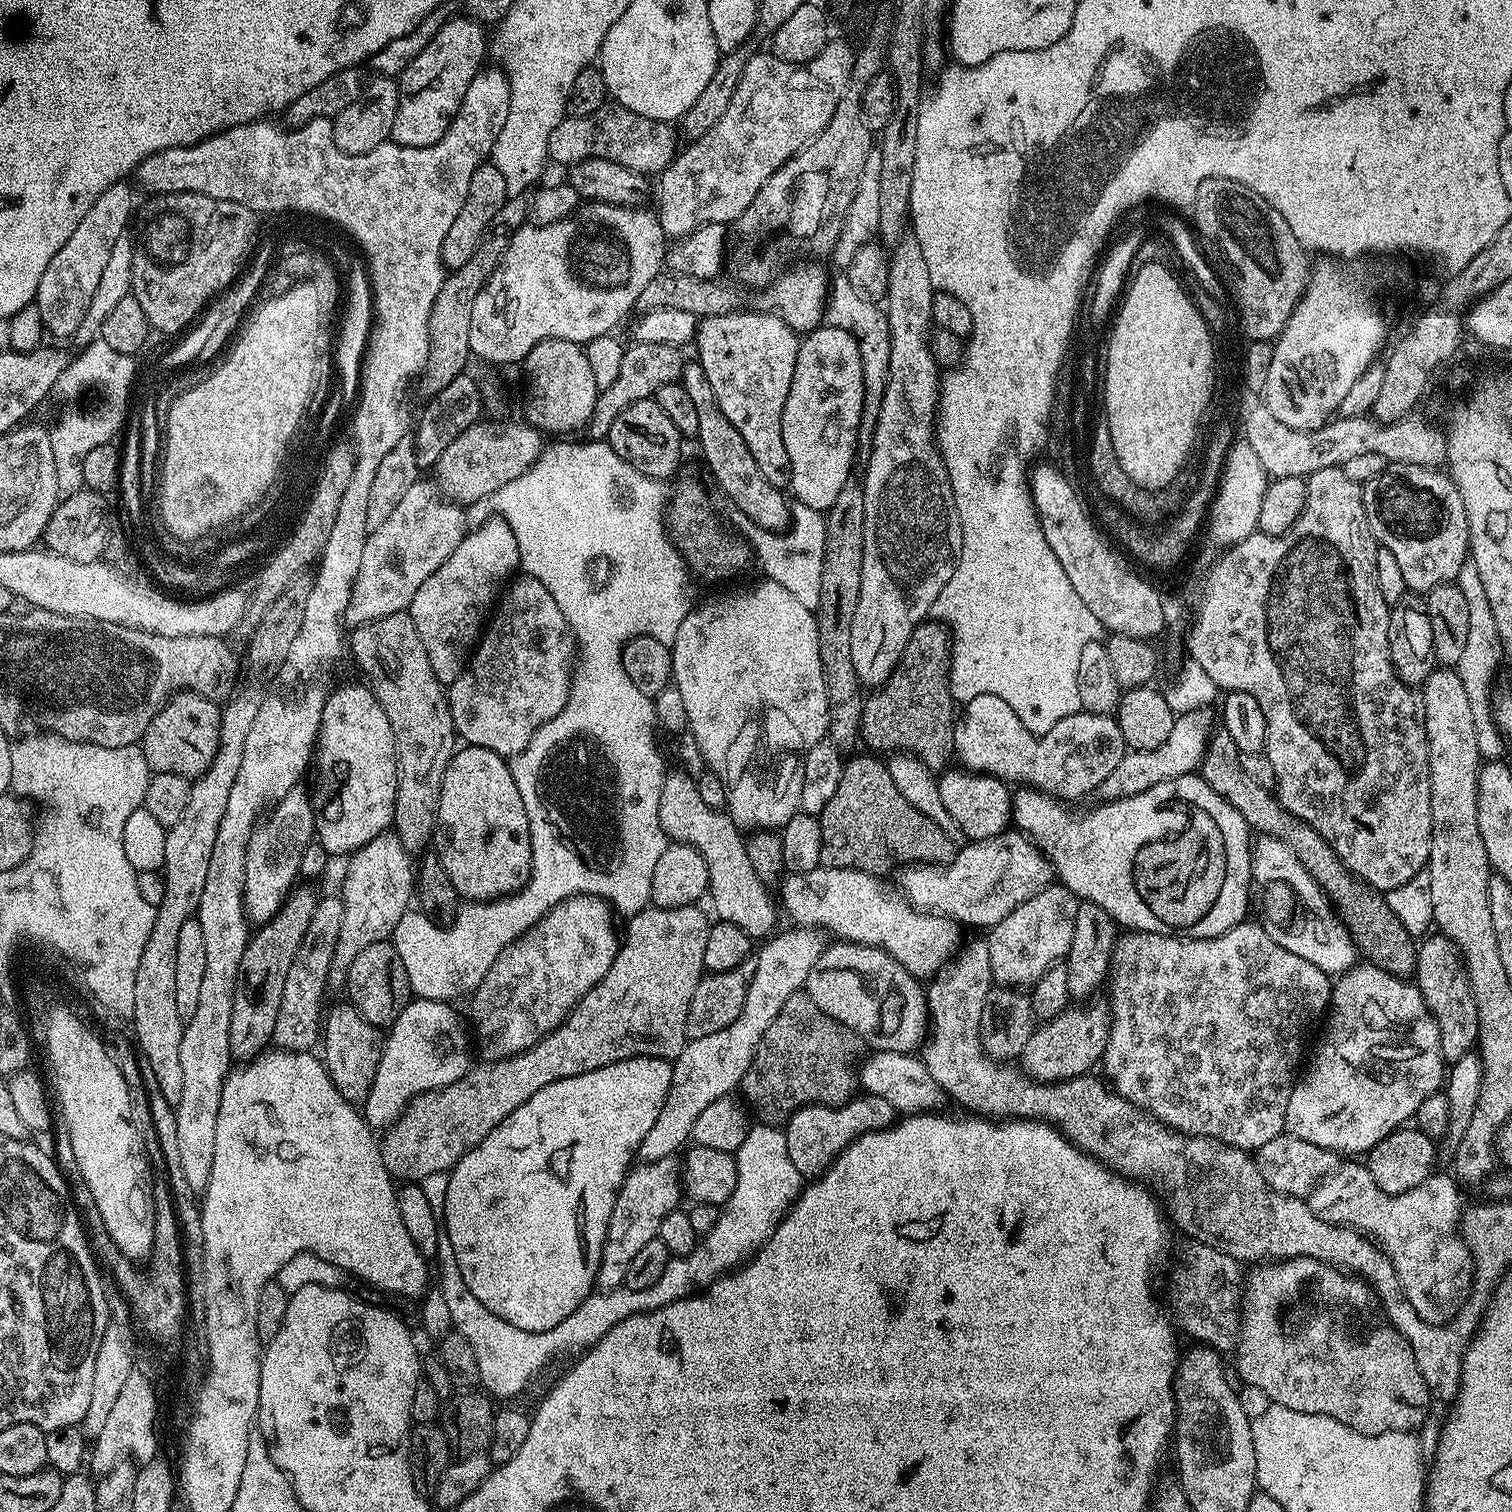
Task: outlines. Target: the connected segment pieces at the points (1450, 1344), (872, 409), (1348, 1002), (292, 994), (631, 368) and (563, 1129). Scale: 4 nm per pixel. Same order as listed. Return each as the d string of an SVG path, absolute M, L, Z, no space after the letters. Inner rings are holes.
M1411 1310L1396 1313L1393 1311L1390 1316L1392 1324L1410 1342L1414 1358L1418 1362L1418 1370L1422 1370L1422 1378L1428 1383L1429 1393L1433 1397L1441 1396L1447 1402L1456 1399L1456 1391L1460 1388L1464 1351L1475 1336L1476 1329L1480 1327L1481 1313L1468 1311L1462 1310L1447 1324L1428 1324Z
M838 275L840 276L833 277L830 284L829 297L825 307L825 321L833 328L846 329L848 332L851 328L856 327L857 332L860 332L857 341L864 364L866 411L872 415L872 421L876 423L889 372L891 328L888 324L888 315L881 305L858 294L850 286L847 275Z
M1367 962L1357 963L1333 983L1330 1001L1331 1016L1332 1021L1328 1024L1328 1033L1325 1034L1324 1041L1321 1042L1320 1049L1317 1050L1316 1057L1313 1058L1312 1065L1308 1068L1308 1077L1305 1080L1303 1078L1297 1079L1293 1083L1290 1102L1286 1102L1286 1122L1284 1127L1287 1135L1297 1136L1314 1146L1325 1148L1337 1154L1343 1154L1343 1152L1367 1154L1376 1143L1381 1142L1382 1139L1401 1127L1405 1122L1411 1121L1415 1117L1418 1106L1422 1106L1425 1098L1428 1098L1430 1094L1441 1091L1442 1081L1446 1076L1446 1068L1442 1063L1440 1054L1438 1026L1434 1022L1434 1018L1422 998L1420 989L1416 987L1415 983L1405 982L1401 977L1392 976L1386 970L1382 970L1377 964L1369 964Z
M305 942L298 946L294 962L290 962L290 974L286 974L286 987L282 989L282 1006L278 1010L278 1022L274 1022L272 1044L286 1052L312 1052L322 1036L324 991L329 991L330 988L328 975L336 945L332 942L312 943Z
M639 342L625 347L622 367L618 369L618 378L614 378L613 385L599 393L590 421L591 435L596 438L607 437L610 426L618 414L626 406L639 400L655 397L662 386L677 383L682 376L682 359L675 347L671 344L642 344Z
M638 1056L635 1060L623 1060L610 1066L602 1066L598 1070L590 1070L586 1074L578 1074L574 1078L566 1078L538 1090L534 1098L522 1102L518 1110L514 1110L502 1121L482 1142L464 1153L456 1167L451 1169L447 1177L448 1189L444 1192L444 1212L442 1208L442 1226L450 1234L450 1242L454 1246L454 1255L458 1257L458 1270L462 1270L464 1286L498 1318L510 1322L510 1326L518 1326L518 1330L527 1332L545 1332L558 1322L566 1322L587 1296L592 1295L597 1287L596 1275L600 1269L600 1259L604 1249L604 1239L608 1233L610 1214L614 1210L617 1192L621 1191L625 1176L633 1167L634 1159L628 1148L635 1149L643 1142L644 1133L654 1126L662 1110L663 1100L670 1090L672 1064L659 1060L657 1056Z

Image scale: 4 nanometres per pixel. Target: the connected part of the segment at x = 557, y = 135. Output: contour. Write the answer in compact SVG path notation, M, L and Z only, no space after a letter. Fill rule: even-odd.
M605 102L598 110L594 110L594 114L586 114L585 116L565 115L564 119L558 122L558 126L554 126L554 130L550 130L548 158L553 165L556 163L564 164L563 166L571 166L583 160L602 158L610 162L618 162L618 166L626 166L635 172L659 174L678 155L676 132L672 128L675 127L667 120L651 120L642 114L634 114L634 110L626 110L618 103Z

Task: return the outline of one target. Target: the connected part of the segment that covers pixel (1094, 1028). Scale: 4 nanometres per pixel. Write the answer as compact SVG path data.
M1069 1007L1059 1016L1041 1023L1033 1032L1030 1042L1026 1042L1026 1050L1018 1058L1024 1075L1035 1080L1037 1084L1058 1084L1062 1080L1089 1075L1093 1071L1092 1067L1095 1064L1097 1067L1104 1059L1109 1013L1100 1008L1092 1008L1088 1013L1084 1013L1075 1007Z

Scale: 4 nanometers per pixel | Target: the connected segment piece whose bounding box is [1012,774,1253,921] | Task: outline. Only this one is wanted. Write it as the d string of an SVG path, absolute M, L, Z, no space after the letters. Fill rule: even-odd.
M1189 774L1158 782L1158 786L1150 786L1150 790L1142 794L1101 803L1101 808L1094 809L1081 824L1070 813L1064 812L1065 805L1053 797L1027 786L1021 787L1019 791L1021 792L1017 791L1012 797L1012 820L1015 827L1031 837L1036 846L1050 857L1059 883L1069 888L1081 901L1091 901L1102 906L1102 910L1106 910L1106 914L1110 914L1115 921L1124 912L1124 886L1128 884L1126 866L1136 846L1142 843L1140 836L1148 836L1161 829L1159 820L1155 818L1154 806L1160 806L1163 798L1182 796L1185 800L1191 800L1192 803L1207 808L1216 820L1222 818L1222 822L1230 824L1226 832L1238 840L1236 844L1228 842L1228 852L1232 856L1234 852L1240 852L1242 858L1246 854L1252 854L1253 845L1250 842L1240 842L1240 838L1250 838L1248 823L1244 821L1242 814L1238 814L1238 810L1234 810L1234 806L1230 806L1230 802L1221 798L1204 781L1200 774Z

